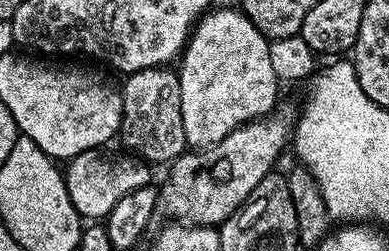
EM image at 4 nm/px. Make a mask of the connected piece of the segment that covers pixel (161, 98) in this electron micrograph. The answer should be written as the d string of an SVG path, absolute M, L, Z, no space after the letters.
M153 66L147 70L137 70L136 73L129 75L125 79L126 83L121 83L120 89L123 100L123 114L122 114L122 126L120 131L120 141L127 146L131 155L137 156L139 159L145 160L147 163L155 164L154 162L163 162L163 164L169 164L174 159L181 156L181 154L187 153L188 147L186 145L186 137L184 136L184 115L180 112L180 80L177 73L173 69L163 68L160 66Z

